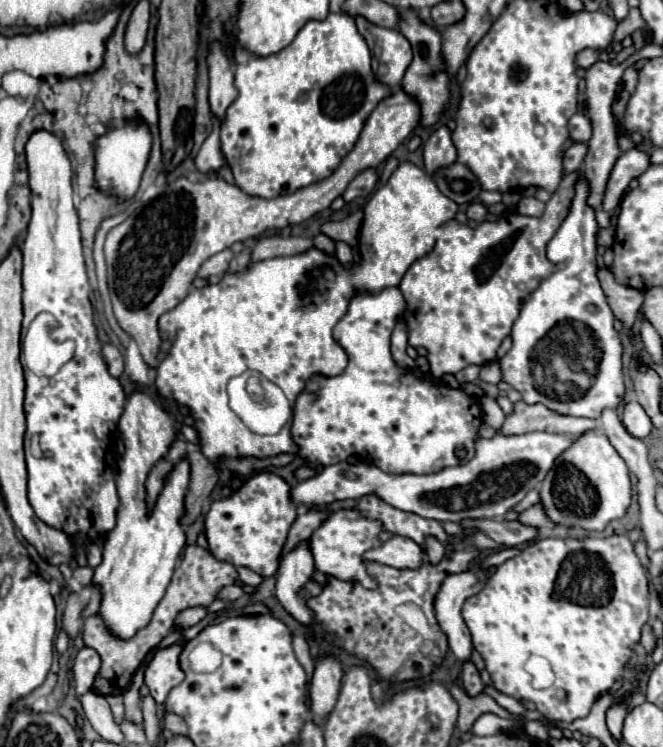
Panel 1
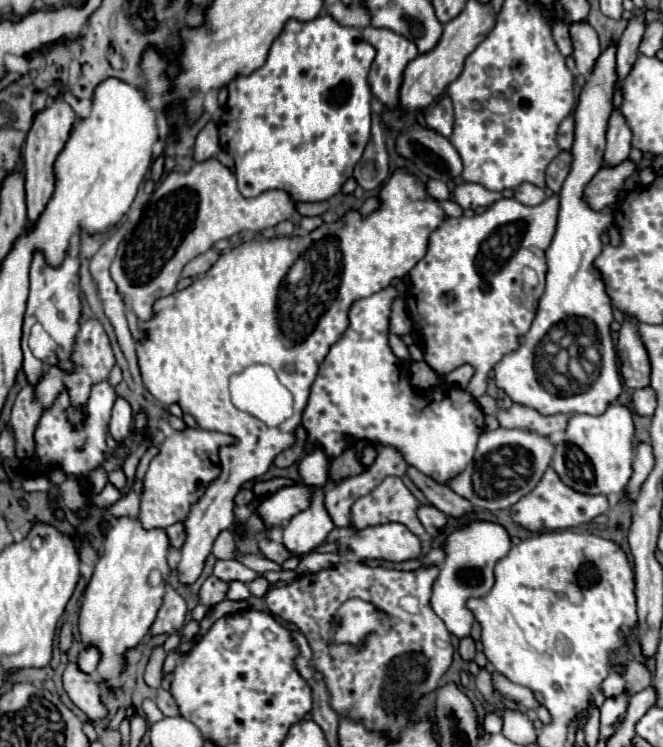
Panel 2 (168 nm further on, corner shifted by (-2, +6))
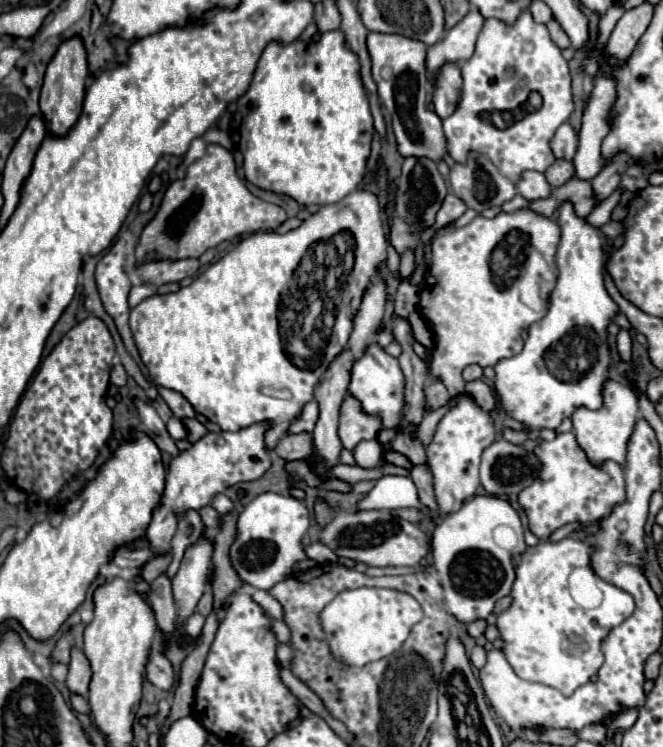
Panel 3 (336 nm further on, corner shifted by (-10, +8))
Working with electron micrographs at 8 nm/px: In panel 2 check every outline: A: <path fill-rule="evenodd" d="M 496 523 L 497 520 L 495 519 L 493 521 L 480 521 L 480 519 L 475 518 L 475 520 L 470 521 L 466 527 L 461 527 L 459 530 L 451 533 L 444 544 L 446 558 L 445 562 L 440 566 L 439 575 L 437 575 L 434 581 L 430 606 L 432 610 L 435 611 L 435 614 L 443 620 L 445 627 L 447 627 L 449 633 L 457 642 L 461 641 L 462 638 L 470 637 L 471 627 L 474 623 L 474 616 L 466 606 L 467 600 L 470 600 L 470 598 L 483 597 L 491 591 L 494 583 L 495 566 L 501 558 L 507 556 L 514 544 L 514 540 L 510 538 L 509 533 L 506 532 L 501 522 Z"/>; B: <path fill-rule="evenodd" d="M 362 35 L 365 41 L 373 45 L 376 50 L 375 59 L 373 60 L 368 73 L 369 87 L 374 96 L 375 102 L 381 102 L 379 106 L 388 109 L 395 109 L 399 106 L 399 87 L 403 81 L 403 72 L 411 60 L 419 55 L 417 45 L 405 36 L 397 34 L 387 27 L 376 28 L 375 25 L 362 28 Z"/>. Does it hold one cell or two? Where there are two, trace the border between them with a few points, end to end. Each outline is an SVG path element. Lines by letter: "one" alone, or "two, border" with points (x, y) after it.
A: one
B: one

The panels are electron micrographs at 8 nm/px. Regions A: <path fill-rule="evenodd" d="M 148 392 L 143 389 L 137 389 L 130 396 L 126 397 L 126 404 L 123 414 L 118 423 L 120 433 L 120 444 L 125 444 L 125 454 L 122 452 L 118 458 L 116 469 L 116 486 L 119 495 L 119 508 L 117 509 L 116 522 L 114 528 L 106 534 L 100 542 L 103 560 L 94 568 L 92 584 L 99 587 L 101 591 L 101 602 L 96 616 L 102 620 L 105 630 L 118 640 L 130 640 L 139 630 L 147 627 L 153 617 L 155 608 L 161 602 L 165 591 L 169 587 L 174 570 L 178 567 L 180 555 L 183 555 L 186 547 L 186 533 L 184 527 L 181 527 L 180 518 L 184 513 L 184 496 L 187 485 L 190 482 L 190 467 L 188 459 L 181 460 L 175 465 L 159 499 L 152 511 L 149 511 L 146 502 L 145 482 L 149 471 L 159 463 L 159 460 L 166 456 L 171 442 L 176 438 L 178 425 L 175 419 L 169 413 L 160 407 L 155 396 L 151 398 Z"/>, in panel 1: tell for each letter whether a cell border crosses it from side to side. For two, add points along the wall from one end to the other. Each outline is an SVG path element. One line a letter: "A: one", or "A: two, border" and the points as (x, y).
A: one

